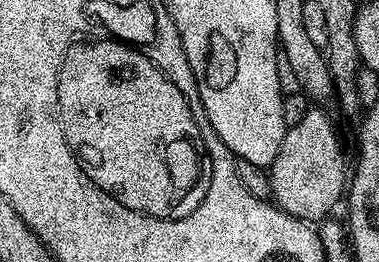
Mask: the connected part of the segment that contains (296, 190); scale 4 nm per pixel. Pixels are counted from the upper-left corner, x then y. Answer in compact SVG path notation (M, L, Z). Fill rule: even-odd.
M311 106L297 125L287 127L284 141L270 163L268 174L273 202L297 219L325 220L341 199L343 202L348 187L348 163L346 167L342 160L342 143L338 140L333 121L320 108Z

